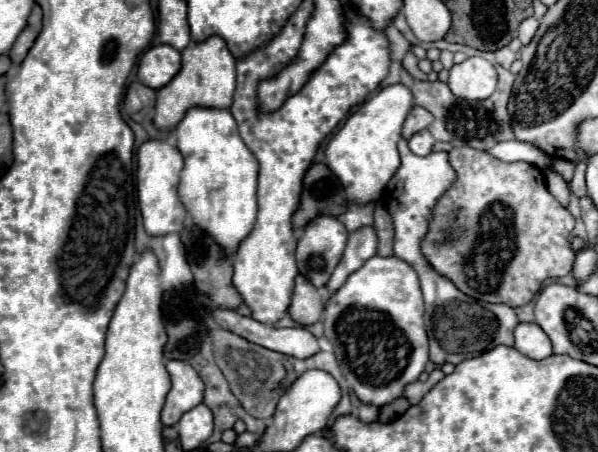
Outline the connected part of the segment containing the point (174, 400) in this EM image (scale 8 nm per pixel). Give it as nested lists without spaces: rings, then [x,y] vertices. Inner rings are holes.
[[[167,360],[165,368],[171,374],[173,386],[167,394],[167,402],[161,412],[161,422],[165,426],[173,426],[187,410],[203,402],[205,382],[197,374],[197,370],[183,360]]]

